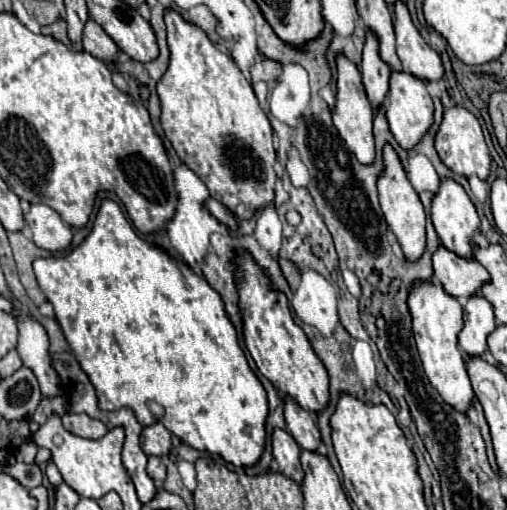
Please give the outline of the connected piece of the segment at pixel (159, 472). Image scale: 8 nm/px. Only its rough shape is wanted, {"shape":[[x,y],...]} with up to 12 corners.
{"shape":[[148,456],[148,476],[156,488],[166,476],[164,460]]}

